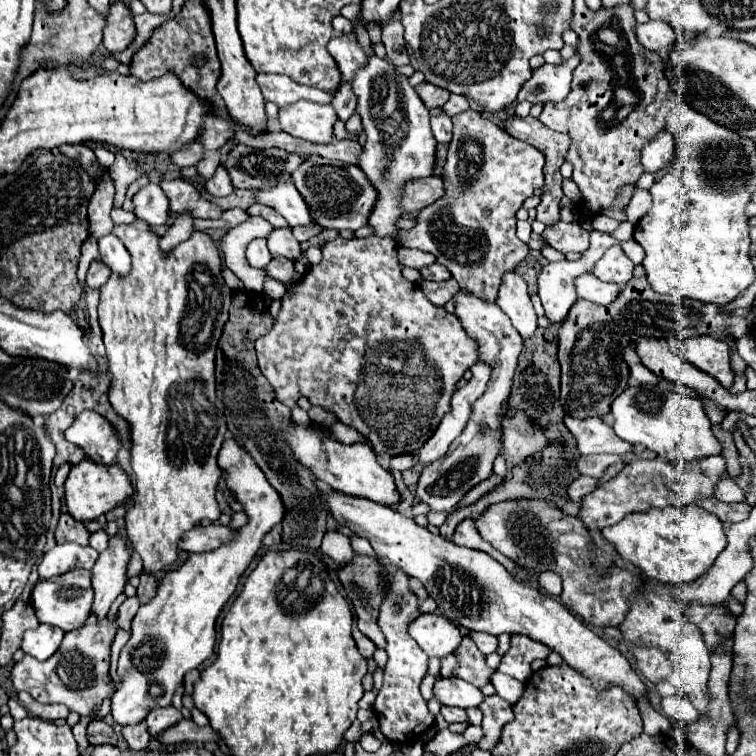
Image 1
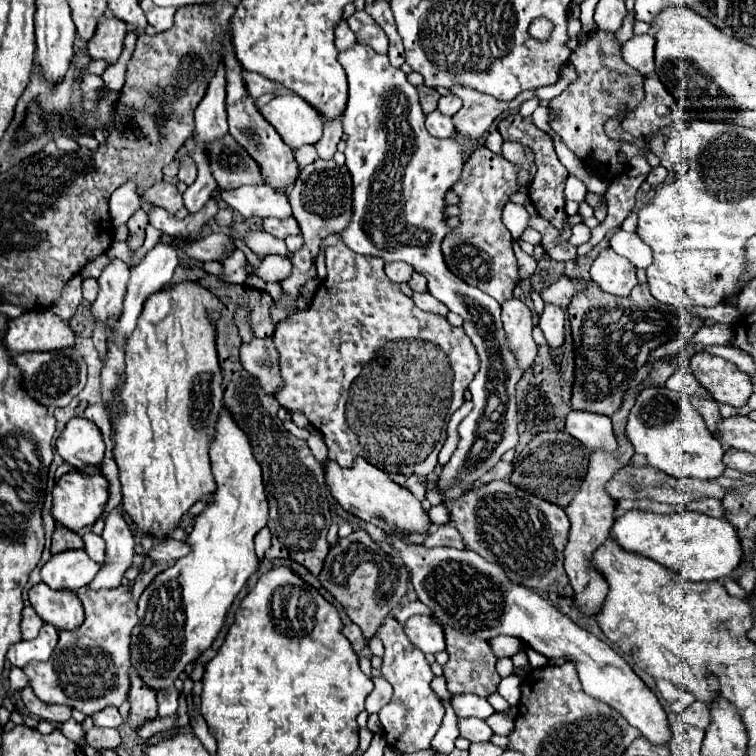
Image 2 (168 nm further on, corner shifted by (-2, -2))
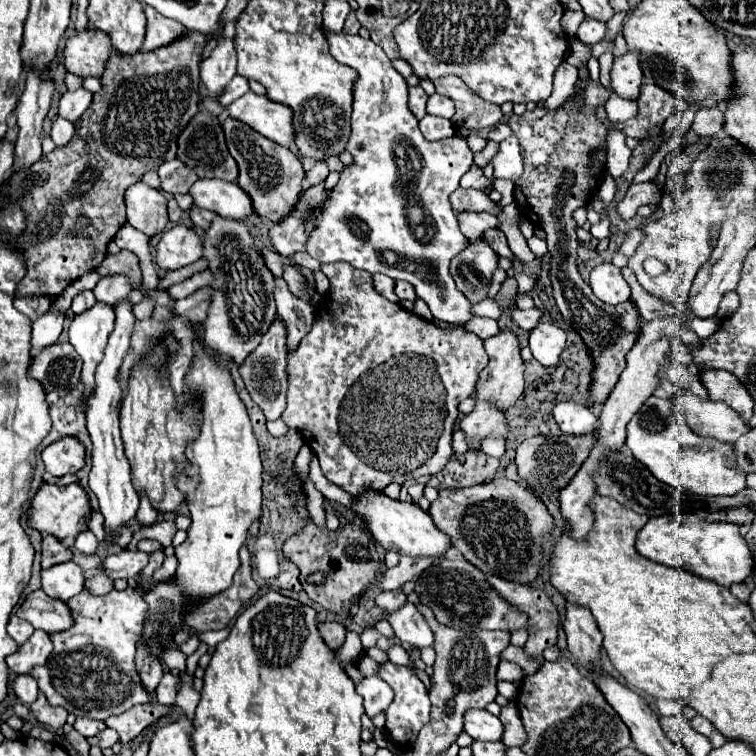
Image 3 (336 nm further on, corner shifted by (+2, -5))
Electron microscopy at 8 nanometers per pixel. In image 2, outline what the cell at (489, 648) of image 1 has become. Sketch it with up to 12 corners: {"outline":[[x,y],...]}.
{"outline":[[496,636],[490,648],[498,658],[512,656],[520,642],[510,636]]}

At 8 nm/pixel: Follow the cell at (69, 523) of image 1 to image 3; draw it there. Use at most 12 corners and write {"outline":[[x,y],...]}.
{"outline":[[42,535],[42,569],[72,559],[56,537]]}

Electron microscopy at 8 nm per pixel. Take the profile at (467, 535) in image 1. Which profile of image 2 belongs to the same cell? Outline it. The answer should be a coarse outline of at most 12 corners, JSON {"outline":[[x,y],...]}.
{"outline":[[438,526],[424,546],[466,548],[464,538],[452,526]]}

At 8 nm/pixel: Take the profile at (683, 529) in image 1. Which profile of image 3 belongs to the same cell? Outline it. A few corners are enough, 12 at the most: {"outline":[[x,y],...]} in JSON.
{"outline":[[694,513],[650,519],[636,549],[722,587],[754,555],[734,523]]}

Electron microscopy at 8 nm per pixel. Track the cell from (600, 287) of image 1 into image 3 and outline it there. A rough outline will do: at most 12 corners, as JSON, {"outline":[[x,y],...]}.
{"outline":[[514,309],[512,323],[524,331],[538,325],[542,311]]}

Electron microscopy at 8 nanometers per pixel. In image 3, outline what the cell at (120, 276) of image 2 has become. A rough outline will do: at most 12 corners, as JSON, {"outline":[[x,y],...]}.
{"outline":[[104,303],[76,315],[70,343],[82,357],[82,409],[96,389],[94,373],[114,327]]}

